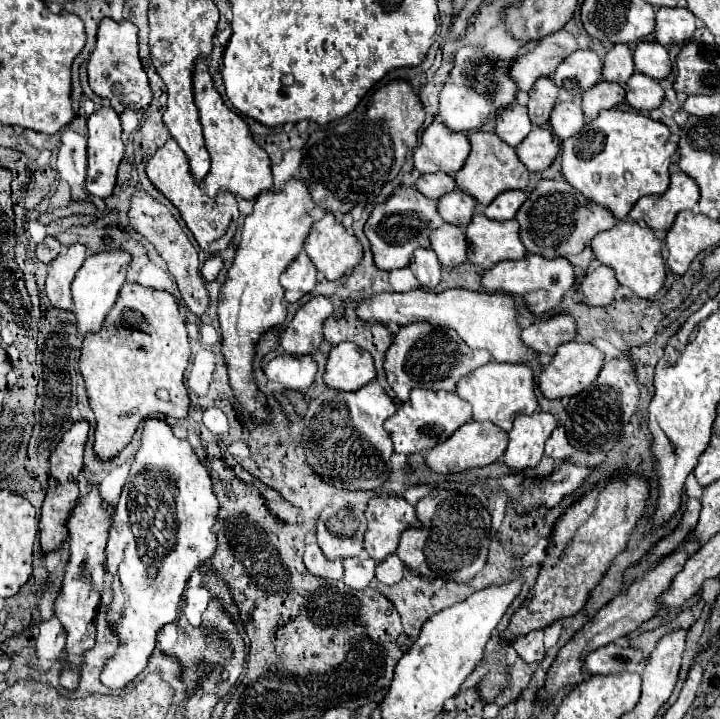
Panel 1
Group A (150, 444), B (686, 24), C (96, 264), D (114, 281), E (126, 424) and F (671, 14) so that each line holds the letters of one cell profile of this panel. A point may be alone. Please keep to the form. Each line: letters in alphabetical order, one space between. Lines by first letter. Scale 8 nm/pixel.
A
B F
C D
E

